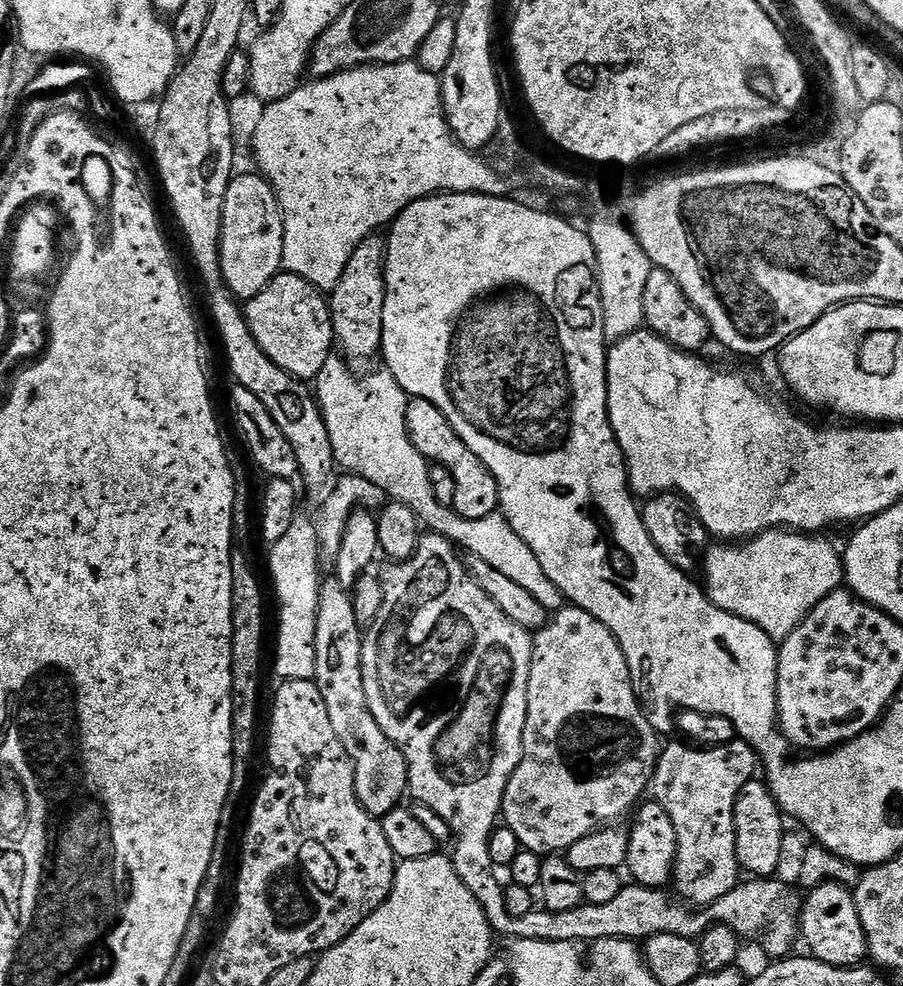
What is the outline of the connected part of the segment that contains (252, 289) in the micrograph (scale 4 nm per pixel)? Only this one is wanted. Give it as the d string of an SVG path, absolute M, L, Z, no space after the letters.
M255 171L252 172L246 173L245 176L233 175L226 190L226 202L222 206L220 269L224 275L224 285L241 302L254 299L275 276L280 275L283 269L283 211L268 181Z

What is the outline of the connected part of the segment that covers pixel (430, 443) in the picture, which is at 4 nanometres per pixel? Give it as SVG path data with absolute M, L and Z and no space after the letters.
M409 399L406 406L406 430L410 434L410 442L414 442L416 449L429 462L445 467L453 475L454 484L457 486L457 497L454 498L452 507L462 519L486 518L499 509L500 491L494 474L490 474L490 470L476 457L474 450L470 450L470 446L466 446L466 442L462 442L462 438L458 438L454 426L450 426L446 414L442 414L442 410L438 410L438 406L434 406L434 402Z

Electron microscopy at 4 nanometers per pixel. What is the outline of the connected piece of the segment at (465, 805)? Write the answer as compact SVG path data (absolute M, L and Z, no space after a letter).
M428 532L421 535L418 546L409 560L389 563L387 565L389 568L382 572L382 590L384 591L382 610L378 610L374 622L363 633L362 686L366 686L366 702L370 706L370 714L374 714L374 722L378 722L378 726L382 726L386 738L390 738L390 742L394 742L394 746L398 746L398 750L402 750L402 754L406 758L408 763L408 786L411 795L416 795L415 799L419 803L430 806L430 810L434 810L434 814L442 814L442 818L446 818L449 833L454 837L454 844L456 840L456 849L450 852L454 870L458 870L458 878L462 878L462 882L466 885L466 890L470 890L470 894L474 894L474 898L478 898L478 906L482 906L493 933L497 937L508 936L507 938L512 940L592 944L596 940L643 942L658 934L678 934L682 938L698 938L712 924L725 924L730 926L730 930L734 930L739 934L741 941L761 940L764 943L764 952L768 955L768 958L783 958L789 955L795 949L792 947L798 944L798 937L800 936L802 896L801 893L796 893L790 885L783 884L780 878L745 879L737 884L734 890L730 890L730 894L724 895L723 898L718 898L718 902L707 905L703 910L693 910L687 903L681 902L671 895L668 897L667 891L658 888L647 888L635 882L625 883L623 890L611 902L606 902L602 906L594 906L585 902L574 910L564 910L562 912L551 912L549 908L541 907L539 910L534 910L522 918L514 918L514 914L510 914L510 910L506 910L504 888L502 883L500 884L499 878L496 877L498 869L494 858L490 858L488 840L492 837L493 831L497 827L498 817L501 815L504 806L506 786L510 782L514 770L518 770L520 760L524 756L524 727L526 726L526 710L528 709L528 683L530 682L532 641L534 636L533 633L527 632L522 626L518 626L518 622L510 622L510 618L506 618L506 614L502 614L502 610L498 610L498 606L494 606L494 602L488 597L486 590L482 590L482 586L478 586L478 582L474 582L474 578L468 573L467 563L463 559L459 560L456 557L456 552L458 553L457 545L453 544L451 540L447 540L444 536L439 536L436 532Z

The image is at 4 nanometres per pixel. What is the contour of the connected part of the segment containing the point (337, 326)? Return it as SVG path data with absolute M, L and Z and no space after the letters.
M383 235L368 236L350 255L341 280L330 291L332 334L343 359L364 364L381 355L382 310L386 306L384 262L386 240Z

